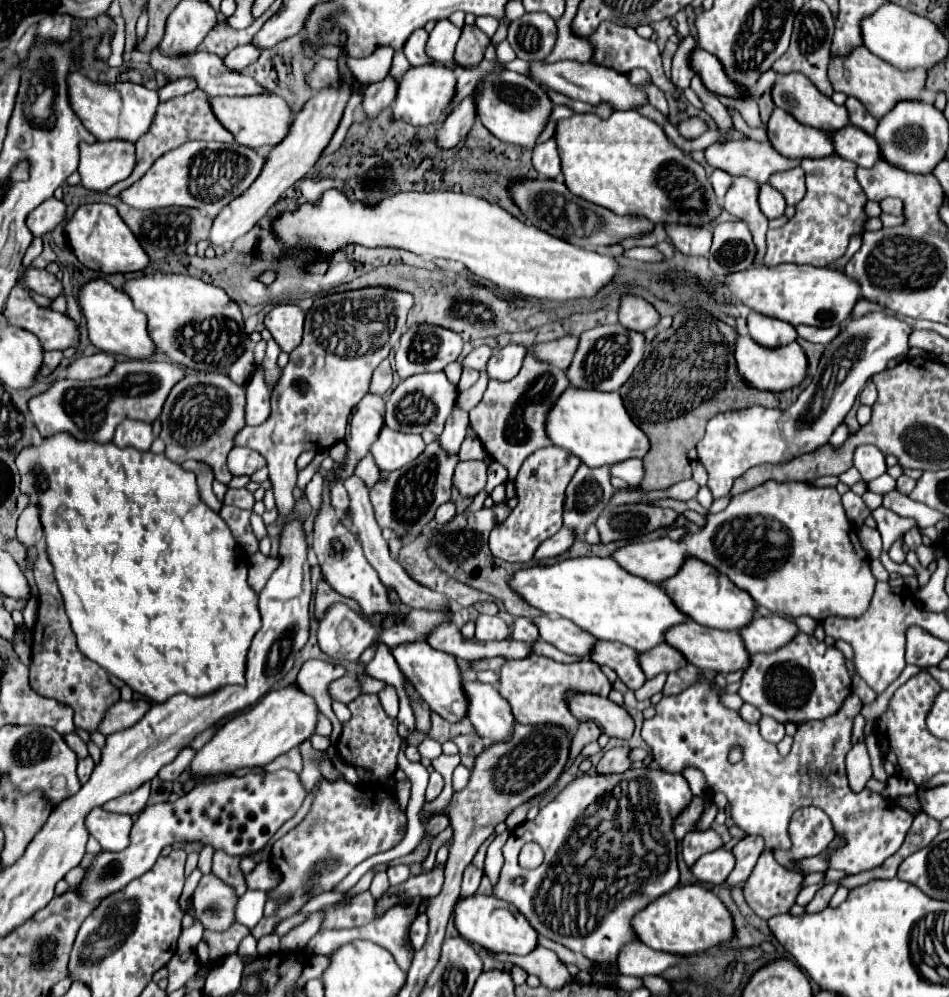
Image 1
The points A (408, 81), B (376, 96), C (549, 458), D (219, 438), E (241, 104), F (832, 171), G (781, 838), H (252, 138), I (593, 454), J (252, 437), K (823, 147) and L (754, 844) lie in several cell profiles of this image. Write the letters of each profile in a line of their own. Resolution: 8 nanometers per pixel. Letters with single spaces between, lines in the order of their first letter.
A
B
C
D
E H
F
G
I
J
K
L

